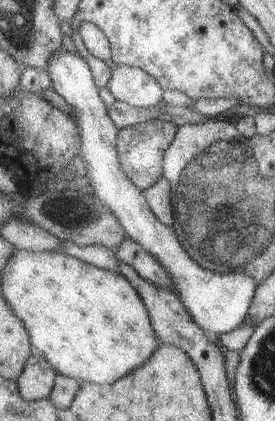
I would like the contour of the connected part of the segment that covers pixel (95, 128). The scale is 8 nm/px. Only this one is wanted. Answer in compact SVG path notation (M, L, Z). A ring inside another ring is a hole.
M66 49L56 52L50 58L48 74L52 80L52 88L76 110L74 118L78 122L80 136L82 136L80 155L88 164L87 176L91 180L96 196L106 206L110 206L110 210L118 216L130 240L134 240L148 254L152 254L158 260L158 264L168 272L174 286L172 292L178 296L178 300L182 301L182 306L186 308L186 312L190 313L190 318L194 324L198 325L198 328L206 334L227 333L238 328L244 322L246 310L254 296L256 288L254 278L246 272L222 274L200 267L182 248L173 228L162 224L154 216L152 209L146 204L144 192L126 178L117 147L120 129L110 118L108 108L100 96L92 68L82 55L68 52Z

